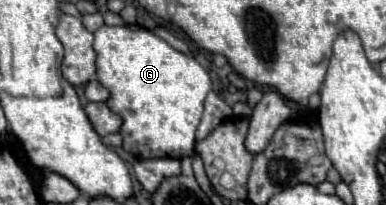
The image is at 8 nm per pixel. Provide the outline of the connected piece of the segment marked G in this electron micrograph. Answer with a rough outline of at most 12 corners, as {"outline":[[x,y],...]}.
{"outline":[[147,28],[95,32],[137,158],[185,158],[207,70]]}

